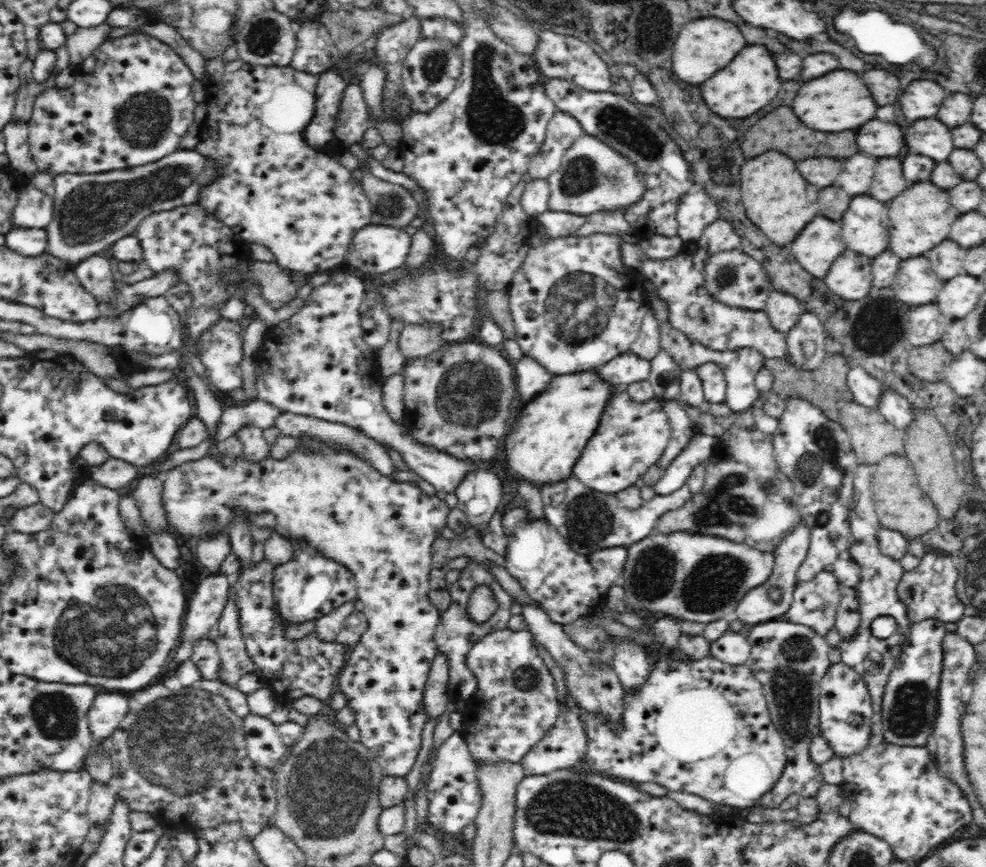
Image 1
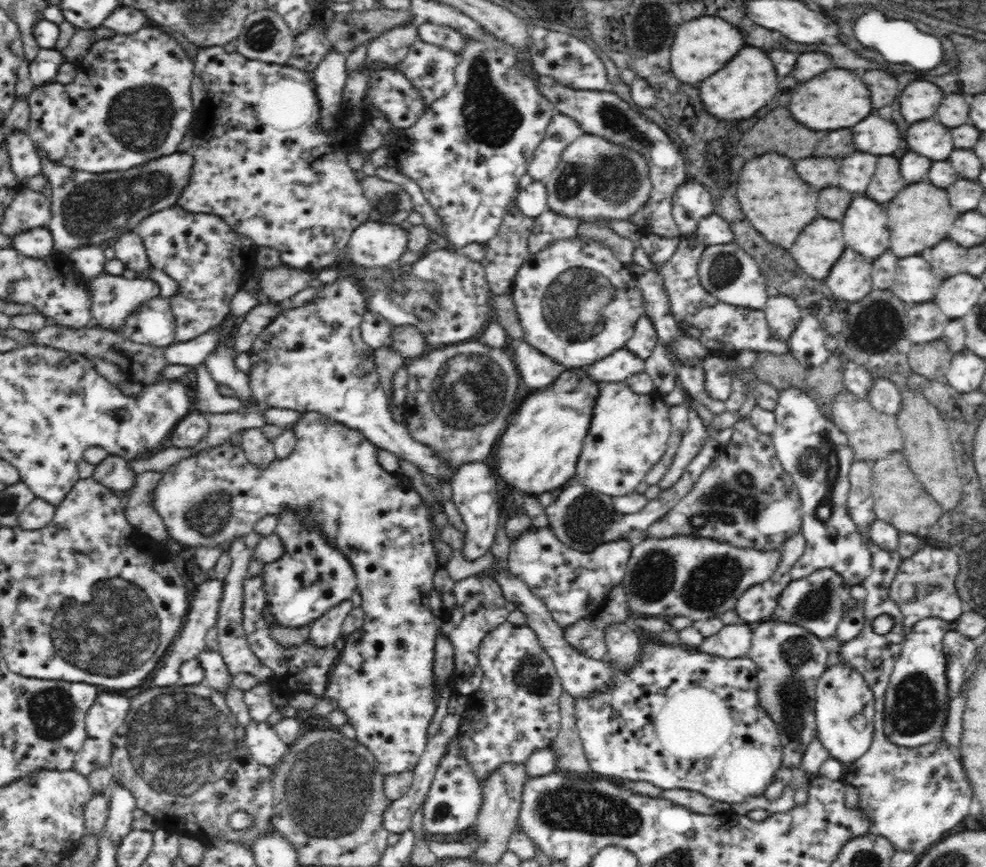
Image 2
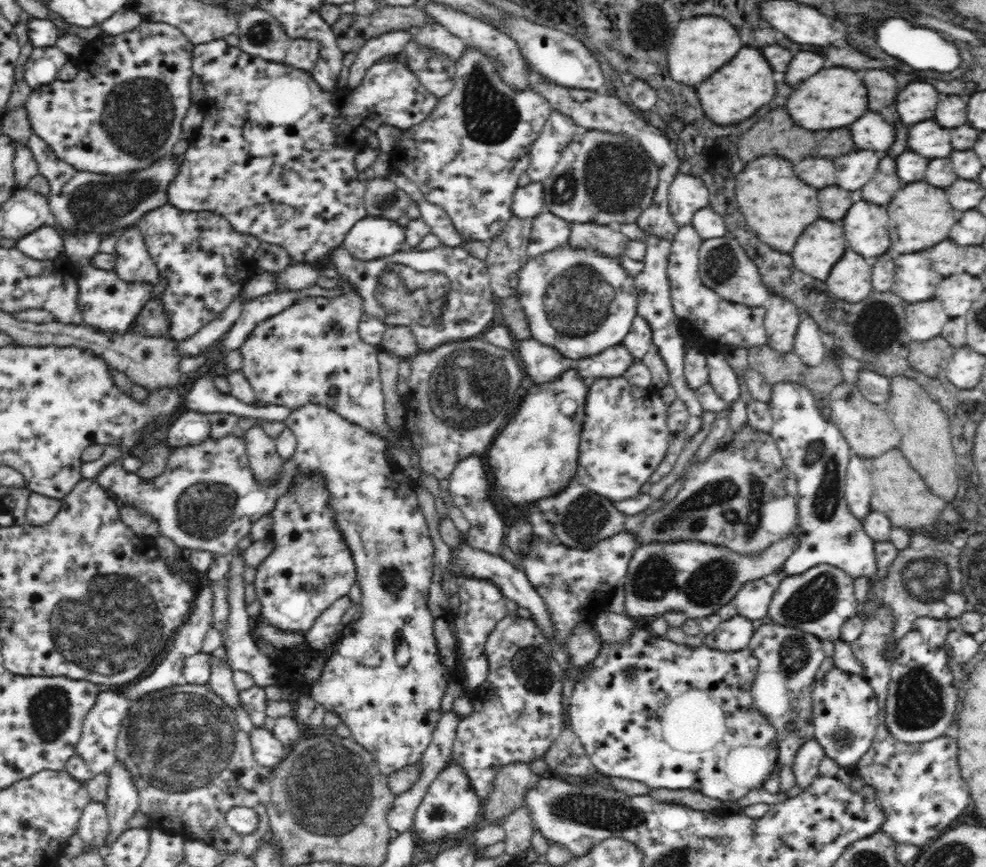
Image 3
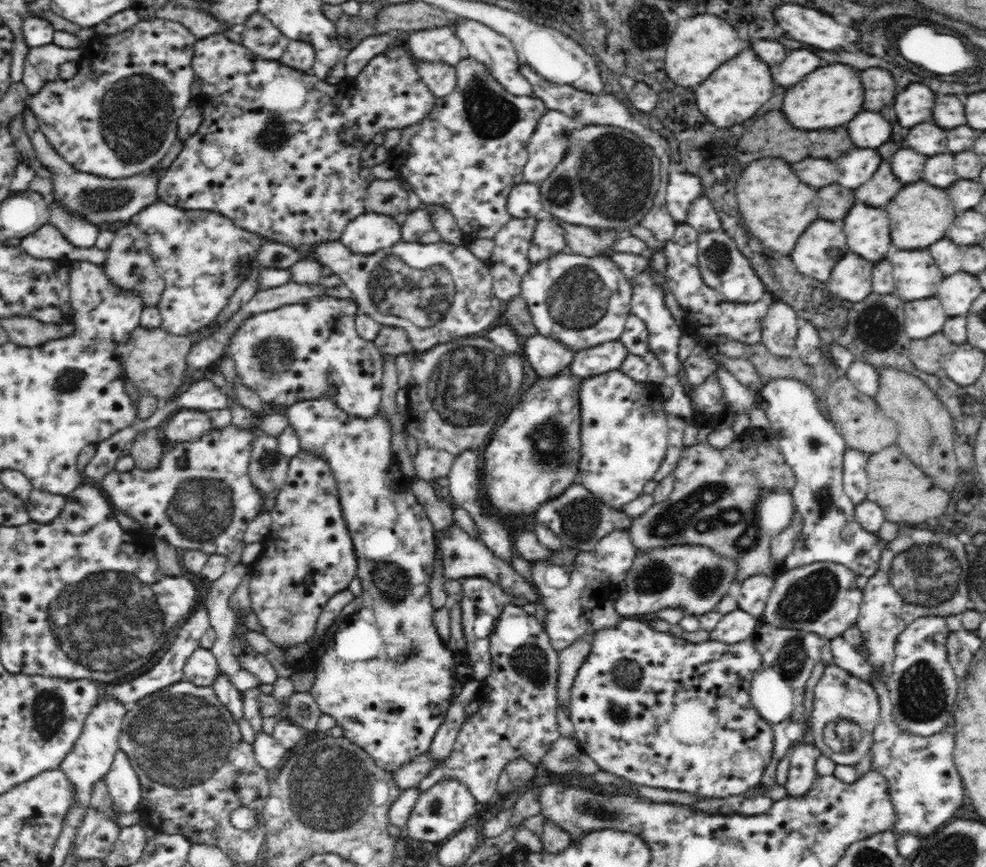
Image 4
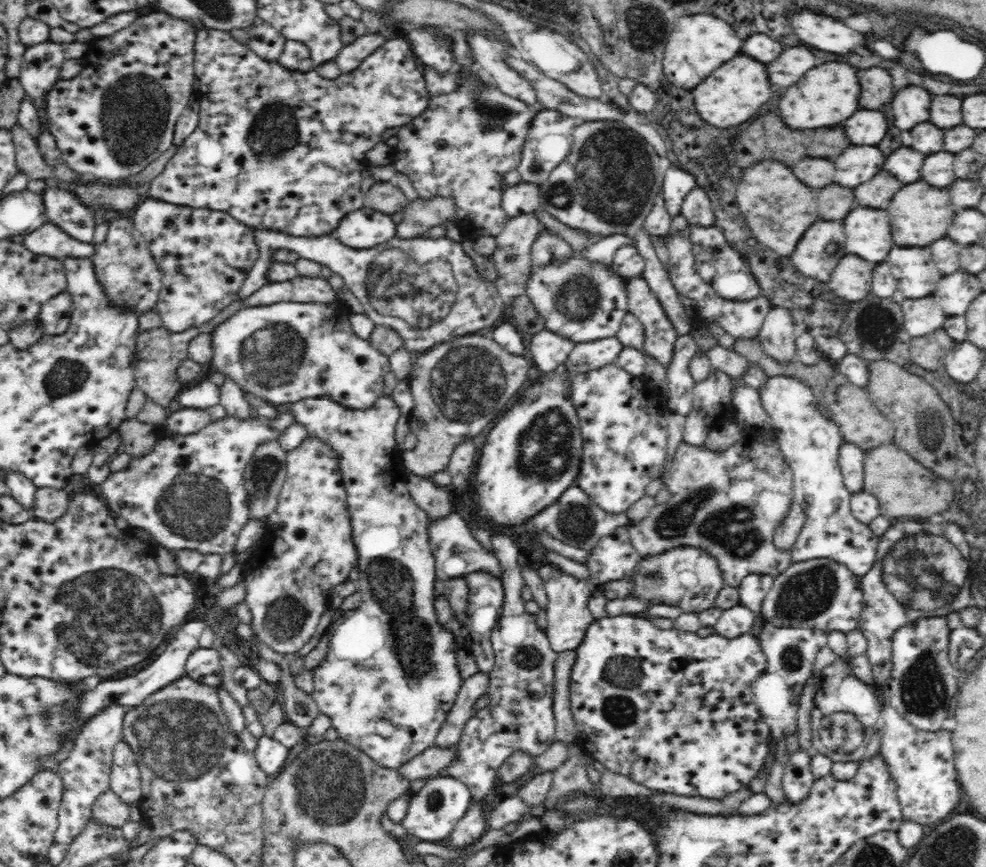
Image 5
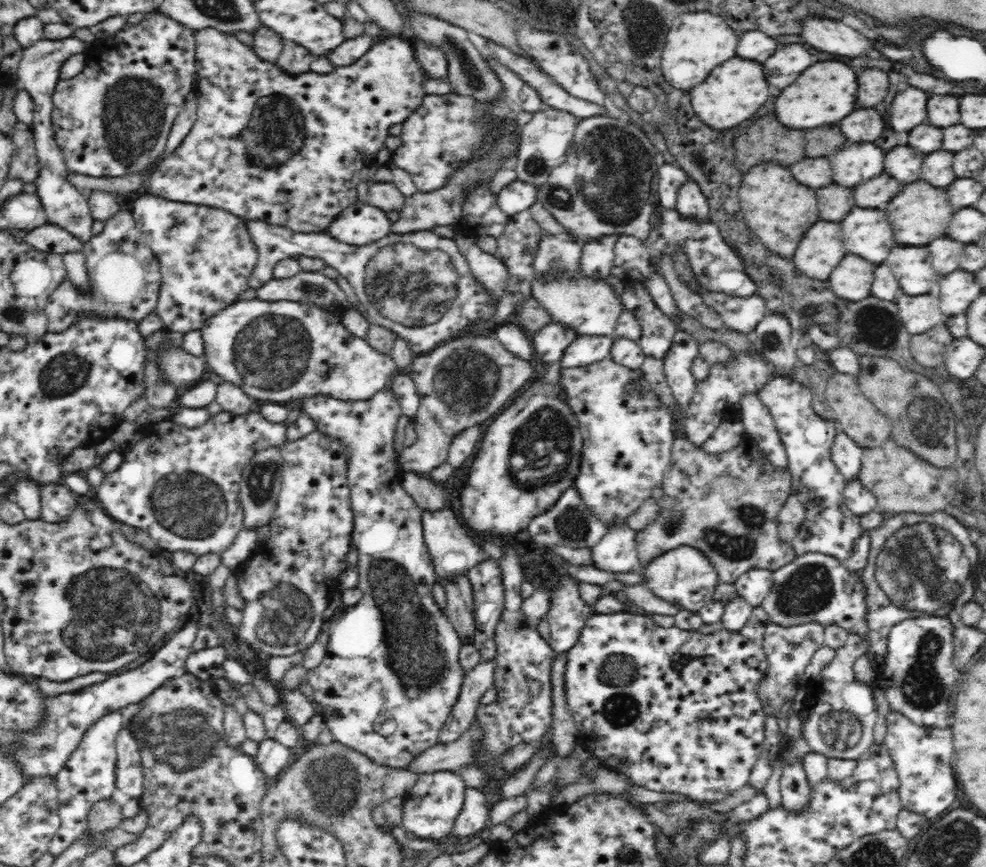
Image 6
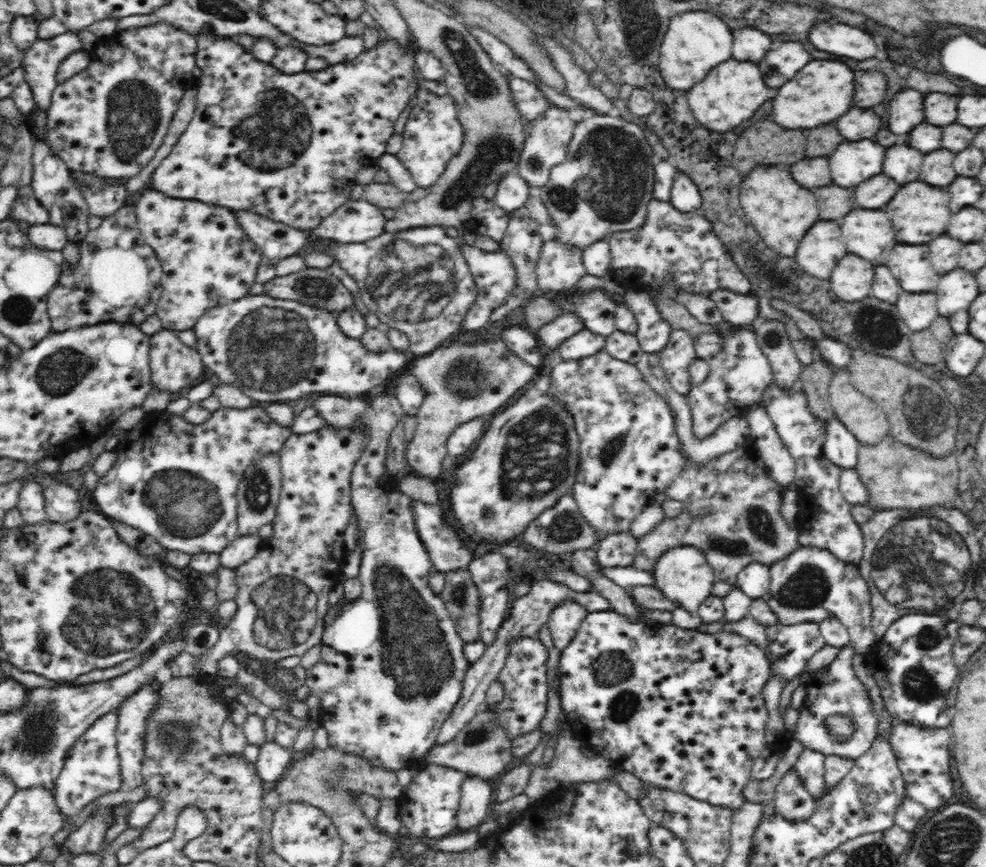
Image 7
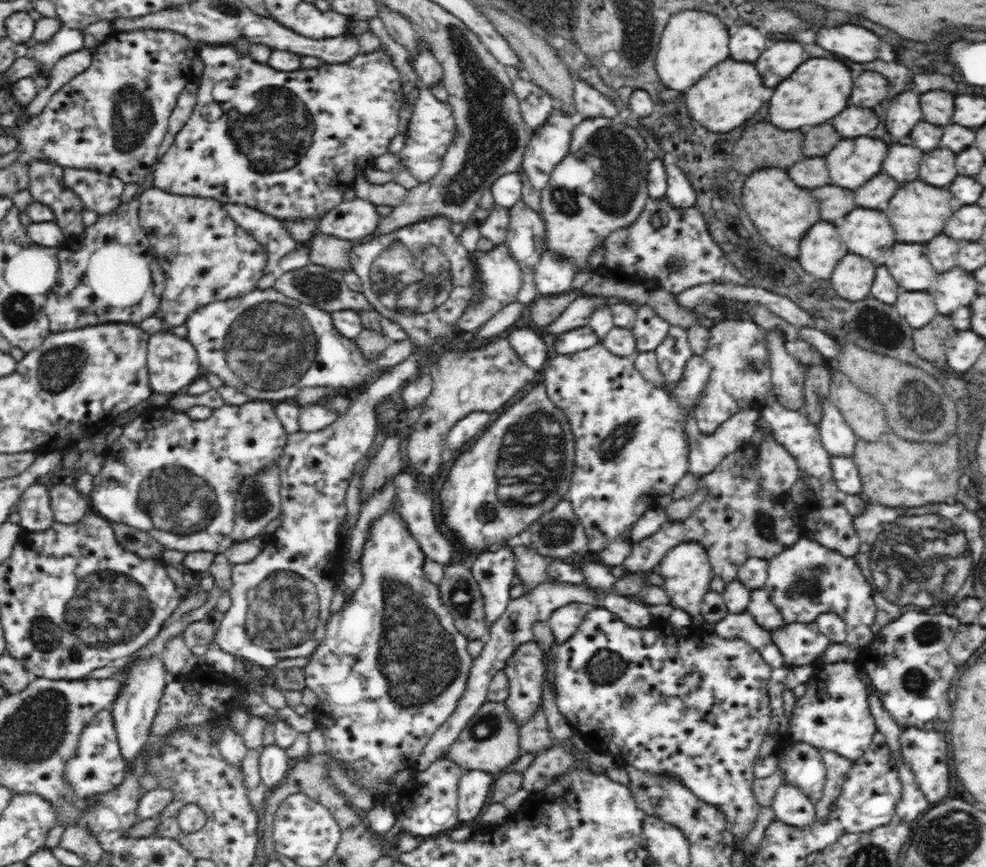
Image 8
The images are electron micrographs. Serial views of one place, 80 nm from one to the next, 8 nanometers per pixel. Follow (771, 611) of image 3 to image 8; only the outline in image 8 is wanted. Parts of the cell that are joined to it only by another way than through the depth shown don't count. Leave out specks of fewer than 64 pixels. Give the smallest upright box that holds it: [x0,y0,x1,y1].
[764,535,876,652]

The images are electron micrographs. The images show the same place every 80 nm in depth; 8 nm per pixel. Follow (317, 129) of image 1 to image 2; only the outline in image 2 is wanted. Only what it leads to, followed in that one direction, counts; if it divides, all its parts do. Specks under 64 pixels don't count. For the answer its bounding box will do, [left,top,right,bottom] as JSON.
[311,50,350,130]

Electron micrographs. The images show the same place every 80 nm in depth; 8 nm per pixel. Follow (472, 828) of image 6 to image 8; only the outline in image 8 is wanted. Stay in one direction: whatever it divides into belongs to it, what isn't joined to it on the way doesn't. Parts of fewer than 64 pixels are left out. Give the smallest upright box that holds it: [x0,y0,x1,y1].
[457,769,495,822]

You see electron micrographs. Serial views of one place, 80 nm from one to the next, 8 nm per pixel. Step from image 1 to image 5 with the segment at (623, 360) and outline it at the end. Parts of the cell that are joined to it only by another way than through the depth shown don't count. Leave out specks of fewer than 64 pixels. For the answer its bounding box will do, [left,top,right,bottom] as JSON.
[564,337,625,373]

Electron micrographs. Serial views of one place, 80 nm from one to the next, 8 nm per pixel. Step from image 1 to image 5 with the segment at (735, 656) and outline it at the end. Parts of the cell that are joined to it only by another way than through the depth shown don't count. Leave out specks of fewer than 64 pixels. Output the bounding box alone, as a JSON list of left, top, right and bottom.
[712,604,756,639]

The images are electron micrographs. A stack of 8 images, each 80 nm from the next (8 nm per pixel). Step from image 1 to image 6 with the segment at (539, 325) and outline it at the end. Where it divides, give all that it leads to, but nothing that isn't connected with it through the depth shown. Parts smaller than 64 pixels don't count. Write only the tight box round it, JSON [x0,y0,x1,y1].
[531,268,625,338]

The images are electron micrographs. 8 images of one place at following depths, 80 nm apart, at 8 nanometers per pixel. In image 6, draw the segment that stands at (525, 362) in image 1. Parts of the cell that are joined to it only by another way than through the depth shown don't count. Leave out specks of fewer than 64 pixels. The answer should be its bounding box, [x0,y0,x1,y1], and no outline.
[530,322,576,365]

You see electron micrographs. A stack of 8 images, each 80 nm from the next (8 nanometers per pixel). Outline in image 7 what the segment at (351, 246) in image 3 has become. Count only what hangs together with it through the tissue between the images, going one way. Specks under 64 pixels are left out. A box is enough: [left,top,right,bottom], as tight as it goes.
[309,199,386,244]

